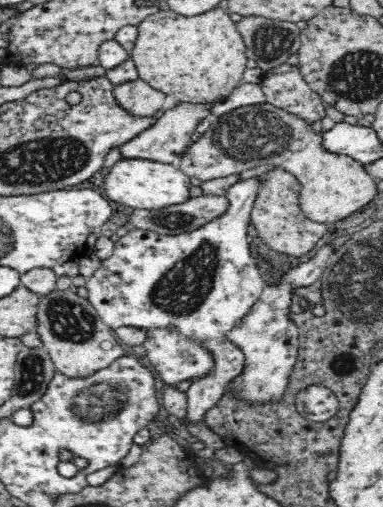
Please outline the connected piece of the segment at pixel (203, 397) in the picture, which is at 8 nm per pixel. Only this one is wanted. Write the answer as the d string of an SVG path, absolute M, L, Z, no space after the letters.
M257 178L237 182L227 190L227 208L205 226L176 236L164 236L149 231L130 230L115 242L109 258L101 261L99 268L85 281L87 300L100 319L110 328L130 326L145 330L165 330L174 328L185 338L198 342L212 358L209 372L196 378L186 391L187 417L191 421L203 421L203 413L211 408L225 392L225 388L244 367L243 351L227 337L243 316L247 316L253 304L262 296L266 281L259 273L259 267L250 253L251 237L248 235L253 201L259 188Z

